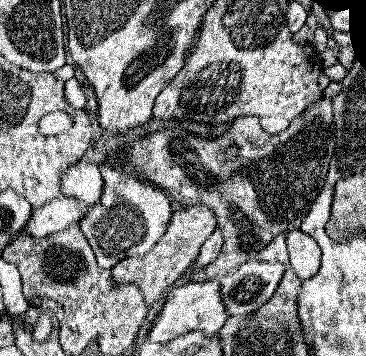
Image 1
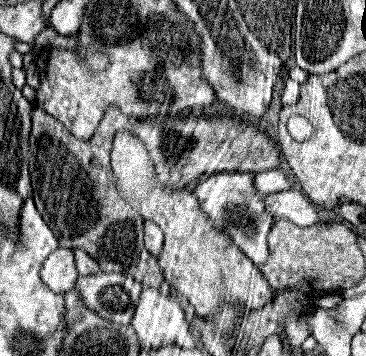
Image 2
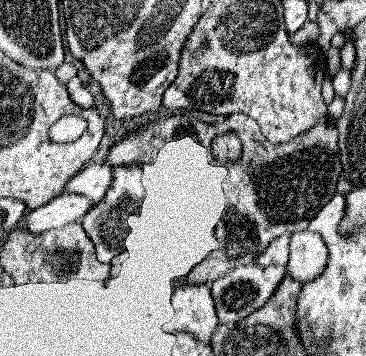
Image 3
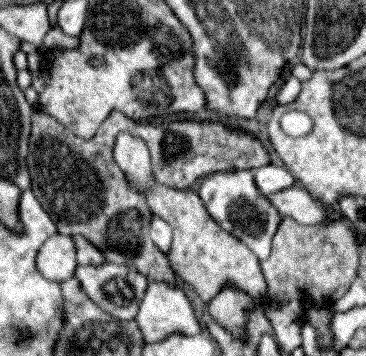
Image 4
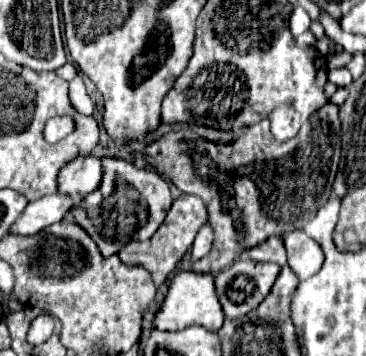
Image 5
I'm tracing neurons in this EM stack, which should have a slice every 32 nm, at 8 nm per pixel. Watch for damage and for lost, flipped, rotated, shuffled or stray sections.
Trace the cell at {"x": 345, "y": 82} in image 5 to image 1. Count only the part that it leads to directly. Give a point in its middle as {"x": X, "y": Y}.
{"x": 336, "y": 72}

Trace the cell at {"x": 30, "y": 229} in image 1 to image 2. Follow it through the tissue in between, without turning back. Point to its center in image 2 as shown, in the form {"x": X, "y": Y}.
{"x": 289, "y": 205}

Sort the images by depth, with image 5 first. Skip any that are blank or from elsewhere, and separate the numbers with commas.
5, 1, 3, 4, 2

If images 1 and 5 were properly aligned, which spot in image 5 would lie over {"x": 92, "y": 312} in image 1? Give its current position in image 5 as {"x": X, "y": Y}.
{"x": 97, "y": 304}

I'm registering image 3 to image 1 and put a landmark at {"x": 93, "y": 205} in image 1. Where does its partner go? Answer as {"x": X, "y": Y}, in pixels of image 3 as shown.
{"x": 94, "y": 200}

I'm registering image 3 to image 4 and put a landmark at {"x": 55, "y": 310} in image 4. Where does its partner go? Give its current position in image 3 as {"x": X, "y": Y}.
{"x": 309, "y": 313}

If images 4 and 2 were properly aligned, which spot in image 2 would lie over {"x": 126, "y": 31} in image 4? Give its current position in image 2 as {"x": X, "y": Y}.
{"x": 124, "y": 30}

